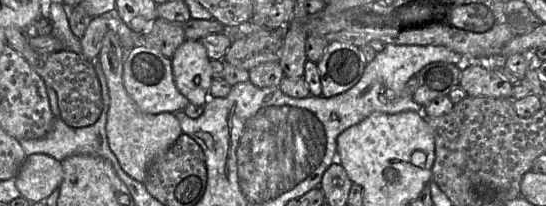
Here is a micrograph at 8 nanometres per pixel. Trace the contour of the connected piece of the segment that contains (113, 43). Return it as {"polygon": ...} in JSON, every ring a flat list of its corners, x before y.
{"polygon":[[109,29,102,42,98,60,108,86,110,105,106,122,106,133,110,149,117,157,122,169,133,179,144,182,149,167,164,156,183,133,175,114,143,113,128,95,123,82,124,49,118,34]]}

